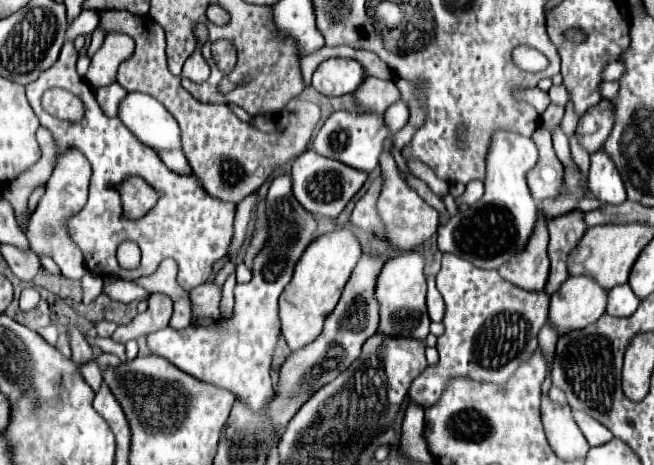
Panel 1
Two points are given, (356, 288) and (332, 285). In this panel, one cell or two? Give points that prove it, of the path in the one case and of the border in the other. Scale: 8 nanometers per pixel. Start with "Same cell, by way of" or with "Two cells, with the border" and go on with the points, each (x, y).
Two cells, with the border (292, 352), (297, 352), (304, 348), (304, 346), (311, 344), (322, 333), (326, 318), (334, 311), (336, 304), (340, 301), (342, 292), (363, 252)

